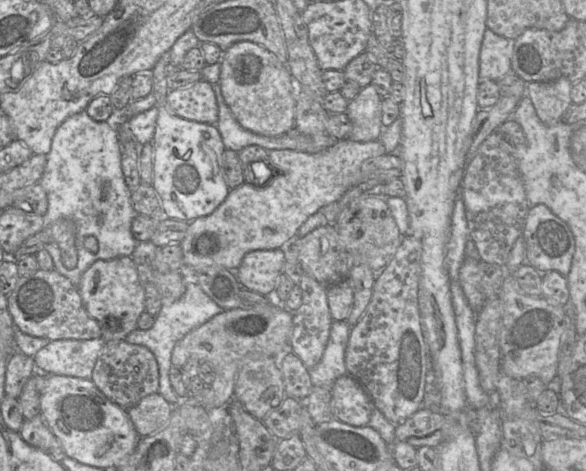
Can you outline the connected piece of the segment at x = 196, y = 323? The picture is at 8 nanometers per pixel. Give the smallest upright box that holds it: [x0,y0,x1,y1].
[125,279,224,405]

